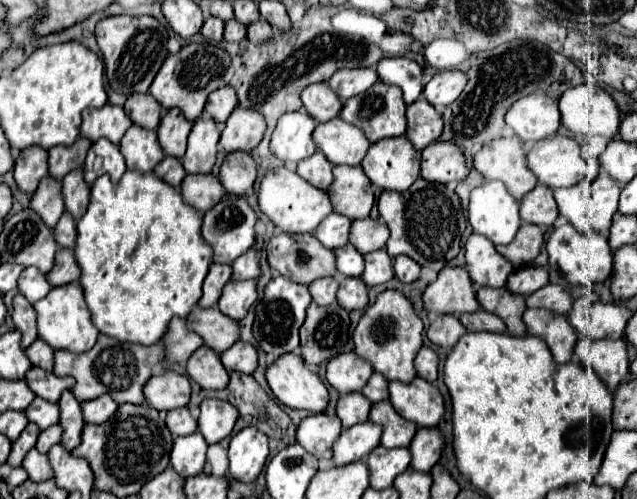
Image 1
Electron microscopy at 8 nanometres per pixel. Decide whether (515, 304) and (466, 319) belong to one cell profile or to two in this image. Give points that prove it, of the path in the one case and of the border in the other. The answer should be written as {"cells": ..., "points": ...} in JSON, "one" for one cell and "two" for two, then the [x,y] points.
{"cells":"two","points":[[480,307],[483,307],[487,312],[492,312],[499,316],[503,320],[504,325],[506,325],[507,333]]}

